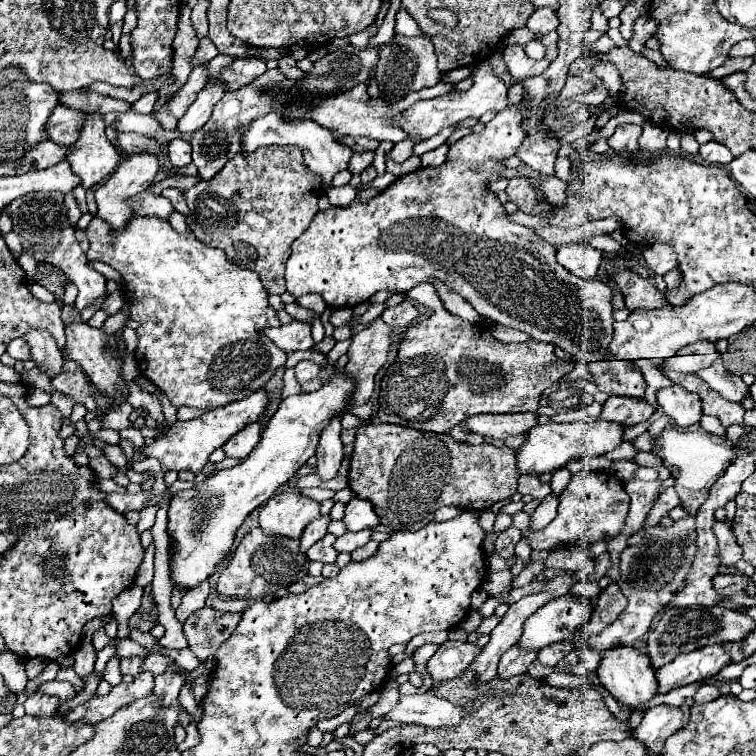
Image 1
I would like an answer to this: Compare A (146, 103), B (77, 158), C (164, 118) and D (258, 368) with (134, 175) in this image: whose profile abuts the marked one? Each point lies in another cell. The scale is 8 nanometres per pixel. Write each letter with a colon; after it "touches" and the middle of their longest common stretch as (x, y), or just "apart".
A: apart
B: touches (112, 173)
C: apart
D: touches (109, 228)

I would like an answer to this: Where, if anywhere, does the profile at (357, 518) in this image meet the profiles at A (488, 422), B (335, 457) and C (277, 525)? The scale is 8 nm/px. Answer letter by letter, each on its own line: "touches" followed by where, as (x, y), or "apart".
A: apart
B: apart
C: apart

